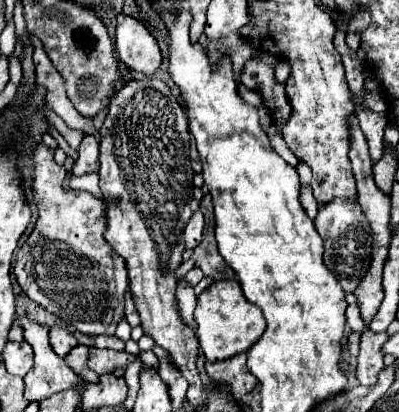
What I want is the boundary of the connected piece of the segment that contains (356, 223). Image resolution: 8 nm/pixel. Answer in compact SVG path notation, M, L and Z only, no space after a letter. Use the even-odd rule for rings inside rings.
M334 199L328 207L320 207L314 227L324 239L324 263L336 275L340 287L348 293L354 293L356 285L362 281L370 267L372 253L372 231L366 215L358 203L344 203L344 199Z

